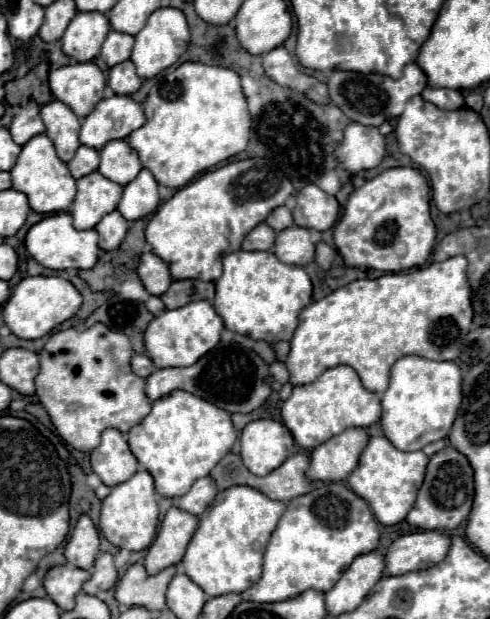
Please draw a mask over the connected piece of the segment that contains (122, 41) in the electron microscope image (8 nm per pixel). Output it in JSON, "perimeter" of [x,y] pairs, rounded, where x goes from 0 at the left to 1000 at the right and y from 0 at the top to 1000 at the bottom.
{"perimeter":[[[227,48],[222,58],[218,58],[218,65],[210,68],[210,78],[206,78],[202,94],[222,110],[231,110],[235,103],[247,103],[251,97],[263,97],[267,81],[271,81],[271,58]]]}

